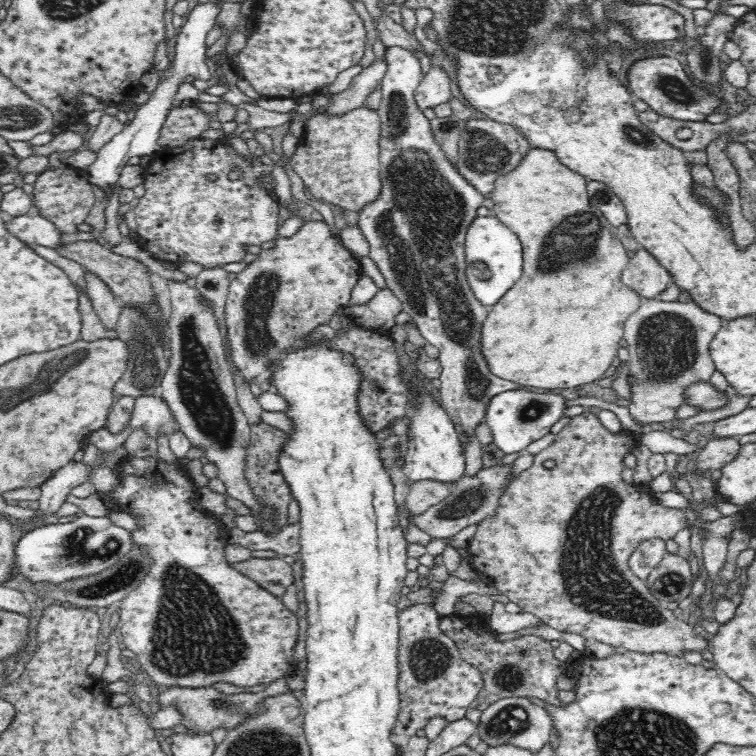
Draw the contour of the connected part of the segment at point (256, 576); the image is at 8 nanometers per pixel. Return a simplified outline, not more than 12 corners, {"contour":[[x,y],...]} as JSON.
{"contour":[[281,556],[232,566],[279,599],[296,582]]}

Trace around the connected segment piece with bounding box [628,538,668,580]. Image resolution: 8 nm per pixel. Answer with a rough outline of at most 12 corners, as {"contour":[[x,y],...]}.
{"contour":[[660,538],[638,544],[628,560],[631,571],[646,580],[668,550]]}

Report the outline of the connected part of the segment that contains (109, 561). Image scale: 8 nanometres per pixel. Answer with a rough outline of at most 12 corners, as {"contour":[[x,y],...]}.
{"contour":[[106,516],[17,537],[7,586],[100,574],[133,548]]}

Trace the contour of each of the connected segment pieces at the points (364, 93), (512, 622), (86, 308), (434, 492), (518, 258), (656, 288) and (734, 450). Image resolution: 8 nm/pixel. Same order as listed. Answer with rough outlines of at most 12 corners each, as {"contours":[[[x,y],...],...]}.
{"contours":[[[386,54],[352,78],[331,98],[328,113],[367,102],[388,70]],[[495,600],[488,616],[498,633],[538,630],[543,622],[535,614],[505,611]],[[80,286],[77,311],[86,341],[118,338],[117,328],[107,328]],[[415,480],[405,499],[411,515],[443,501],[458,480]],[[494,214],[478,215],[464,248],[467,280],[496,304],[522,276],[522,248]],[[642,247],[630,253],[621,278],[646,299],[656,299],[673,280]],[[713,438],[692,464],[695,474],[718,470],[739,453],[738,438]]]}

